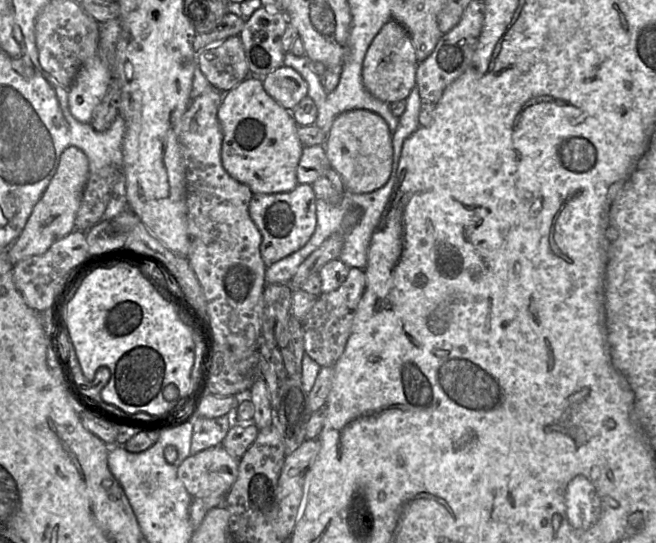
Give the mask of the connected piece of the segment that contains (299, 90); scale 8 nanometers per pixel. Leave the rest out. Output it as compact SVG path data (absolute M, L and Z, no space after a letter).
M281 66L263 78L266 92L287 110L293 110L308 95L308 83L295 69Z

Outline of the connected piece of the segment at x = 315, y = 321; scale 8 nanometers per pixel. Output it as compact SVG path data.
M350 268L348 276L341 286L334 291L319 295L314 306L301 320L305 353L320 367L333 367L343 354L365 289L364 269Z

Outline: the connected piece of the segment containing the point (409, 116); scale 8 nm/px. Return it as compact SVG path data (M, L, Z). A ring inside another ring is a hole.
M415 88L407 97L406 109L403 115L399 118L399 123L396 131L392 135L393 146L393 166L392 172L397 172L399 159L403 143L416 129L419 127L419 111L422 104L422 99L419 95L418 89Z

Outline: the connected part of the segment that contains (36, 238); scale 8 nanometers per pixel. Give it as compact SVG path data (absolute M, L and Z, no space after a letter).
M76 147L65 149L56 173L35 205L23 231L7 249L7 256L13 264L45 253L55 242L75 230L76 214L89 174L90 164L86 154Z

